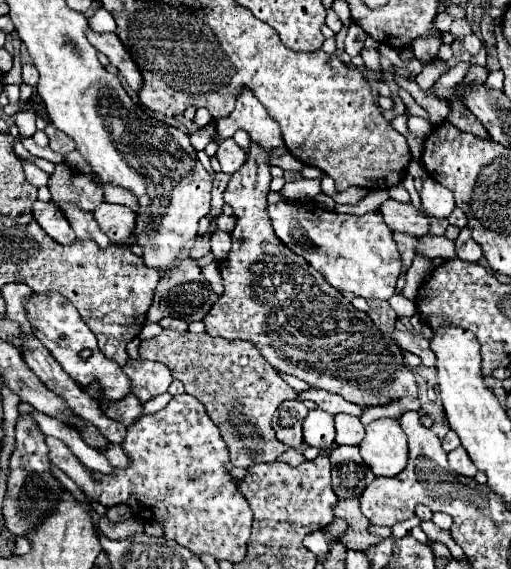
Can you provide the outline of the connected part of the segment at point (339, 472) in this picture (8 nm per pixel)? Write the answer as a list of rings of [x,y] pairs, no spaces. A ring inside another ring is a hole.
[[[336,446],[330,452],[332,462],[332,488],[340,500],[360,498],[366,486],[376,478],[362,460],[358,448]]]

